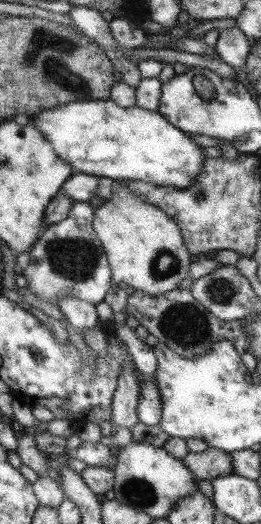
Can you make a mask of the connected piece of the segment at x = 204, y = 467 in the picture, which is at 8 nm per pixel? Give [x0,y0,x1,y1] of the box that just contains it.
[181,448,232,480]

